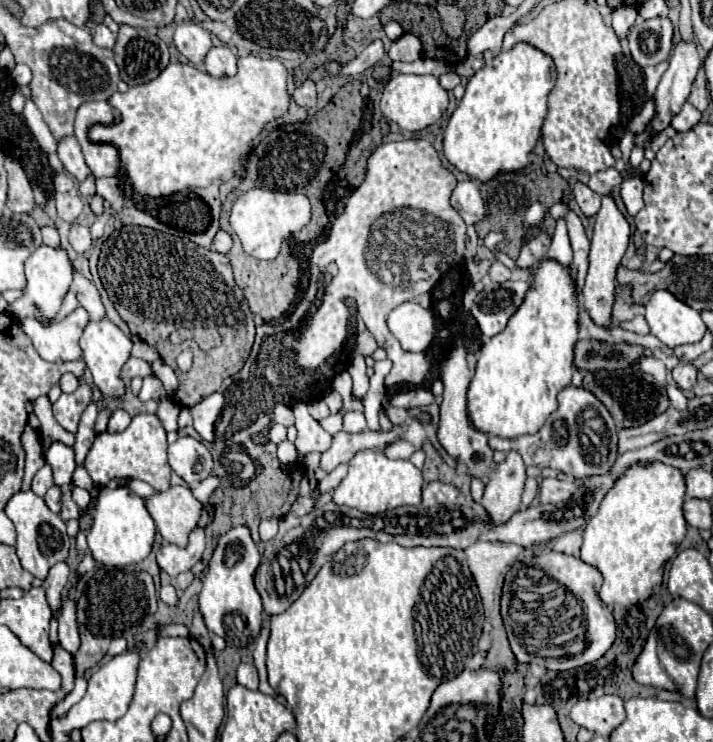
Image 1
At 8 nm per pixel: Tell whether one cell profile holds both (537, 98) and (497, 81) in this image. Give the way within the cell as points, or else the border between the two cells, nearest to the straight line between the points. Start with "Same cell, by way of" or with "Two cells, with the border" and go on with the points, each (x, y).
Same cell, by way of (514, 95)

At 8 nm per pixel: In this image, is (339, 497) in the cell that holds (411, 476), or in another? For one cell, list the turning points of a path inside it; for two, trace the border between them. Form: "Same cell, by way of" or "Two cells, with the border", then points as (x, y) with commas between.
Same cell, by way of (389, 468), (374, 479), (344, 492)

